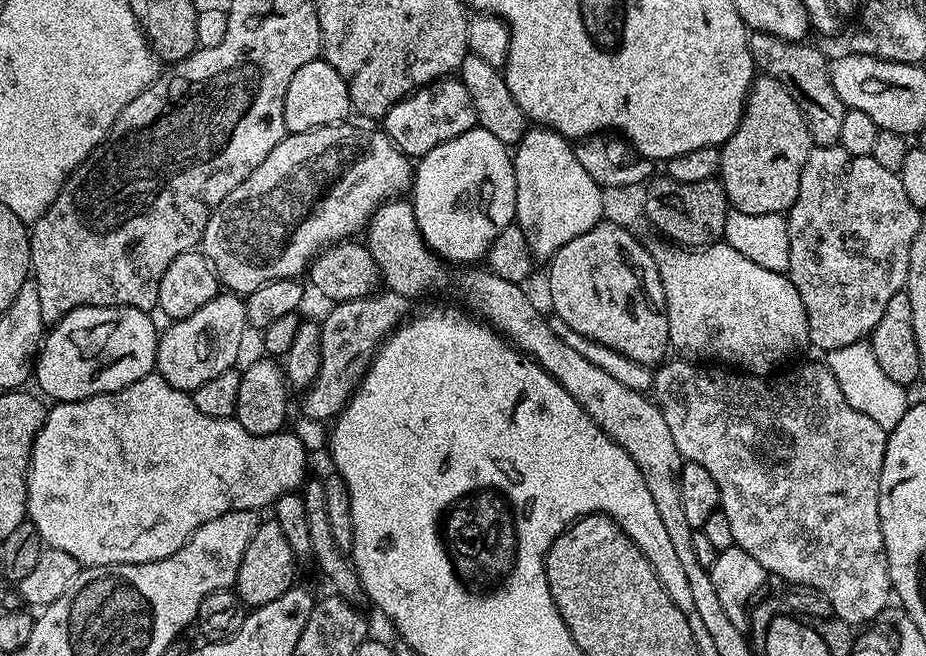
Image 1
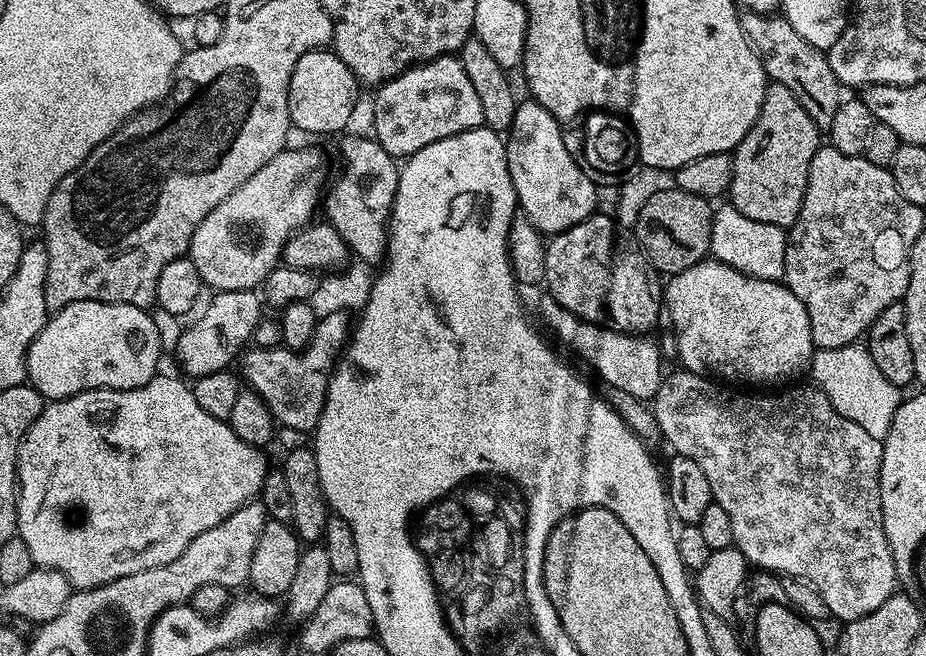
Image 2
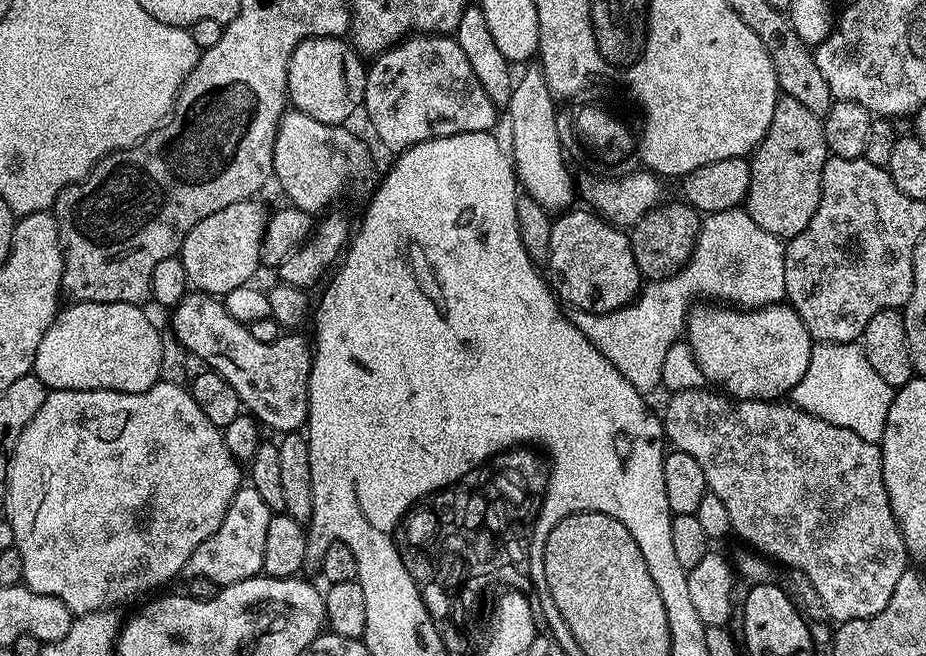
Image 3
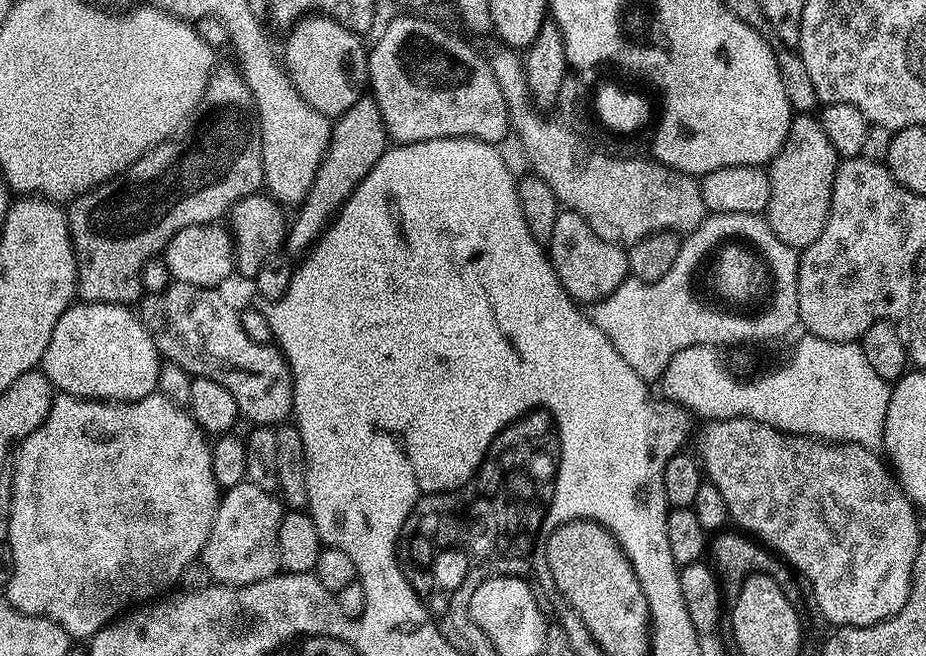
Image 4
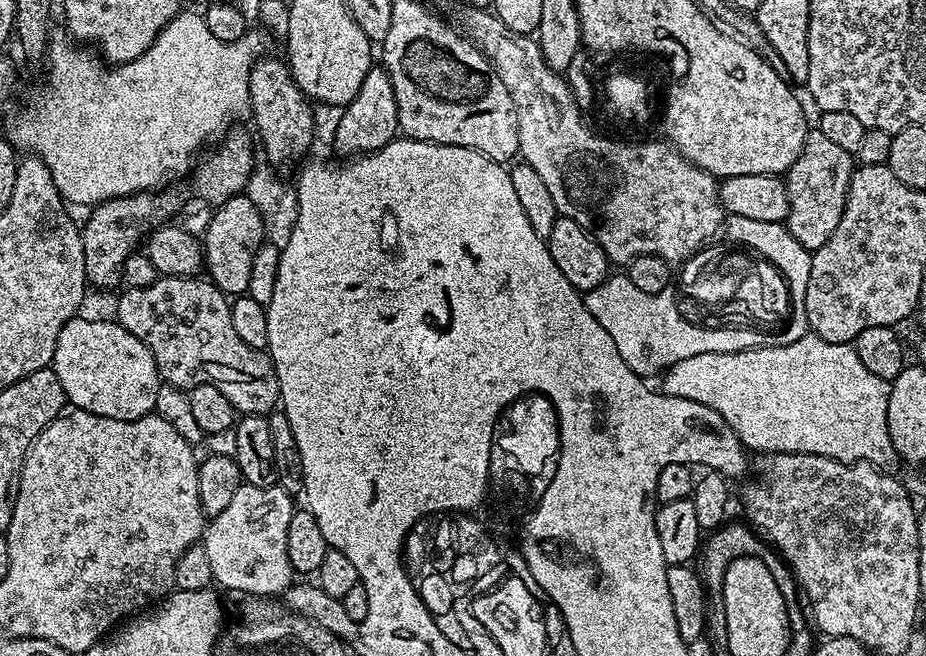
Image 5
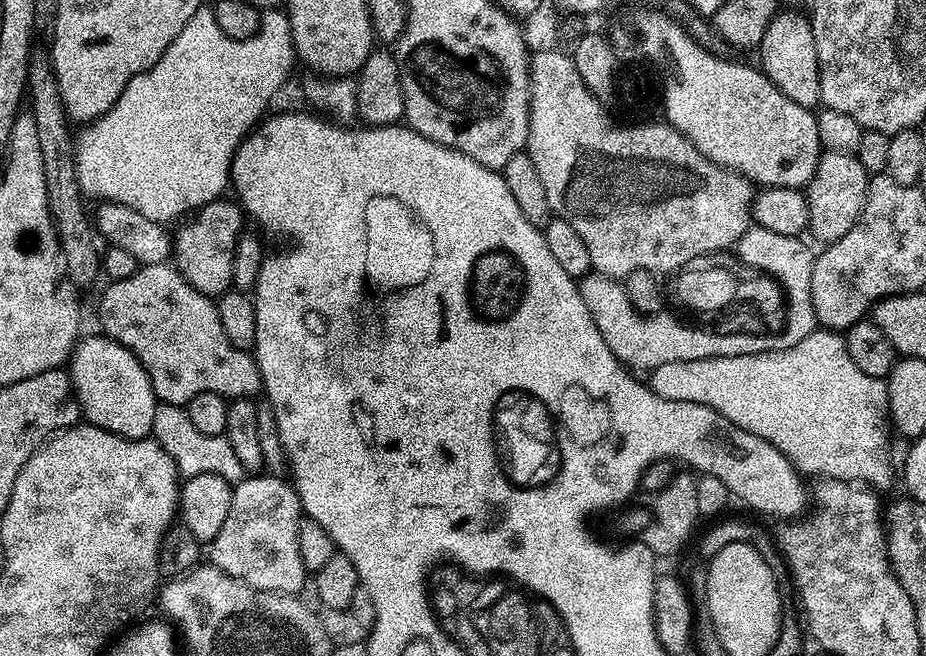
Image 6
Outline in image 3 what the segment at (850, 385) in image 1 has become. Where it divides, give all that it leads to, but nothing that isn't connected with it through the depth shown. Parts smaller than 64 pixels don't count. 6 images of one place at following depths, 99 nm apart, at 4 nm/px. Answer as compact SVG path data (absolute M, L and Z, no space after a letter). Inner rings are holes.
M817 343L810 354L810 366L802 374L802 382L790 393L791 403L796 407L822 418L839 428L858 434L871 444L879 444L884 438L884 427L888 425L890 402L894 389L882 382L874 366L866 362L866 354L859 343Z

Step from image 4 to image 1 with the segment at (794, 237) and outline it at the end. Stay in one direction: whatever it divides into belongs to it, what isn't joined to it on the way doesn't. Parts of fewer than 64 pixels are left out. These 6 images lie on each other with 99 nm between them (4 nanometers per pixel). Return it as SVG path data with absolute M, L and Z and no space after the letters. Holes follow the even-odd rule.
M757 75L752 81L752 87L748 90L748 98L744 105L744 117L740 120L740 125L720 148L718 179L724 185L729 205L742 214L787 213L798 198L800 175L813 147L808 124L804 120L804 115L800 113L800 107L794 102L794 98L790 98L786 86L782 86L782 82L769 76Z

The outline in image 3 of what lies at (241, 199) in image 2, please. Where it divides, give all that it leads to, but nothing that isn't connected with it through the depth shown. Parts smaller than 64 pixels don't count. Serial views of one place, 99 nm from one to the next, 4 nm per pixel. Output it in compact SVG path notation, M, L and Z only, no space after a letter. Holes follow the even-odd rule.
M253 198L234 202L234 206L226 206L210 214L210 218L202 218L202 222L186 234L178 255L188 283L195 291L224 298L228 292L252 280L256 268L261 267L260 243L266 223L266 211L258 201Z

